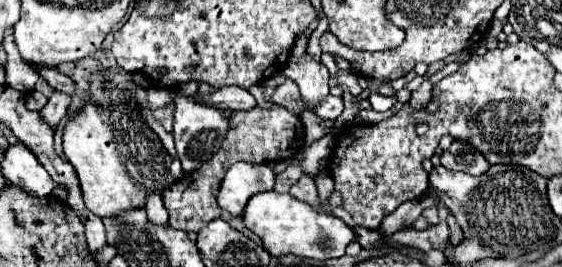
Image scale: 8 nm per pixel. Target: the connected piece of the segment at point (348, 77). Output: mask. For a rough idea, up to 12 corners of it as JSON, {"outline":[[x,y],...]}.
{"outline":[[339,70],[337,85],[345,85],[353,96],[363,90],[358,76],[348,70]]}

